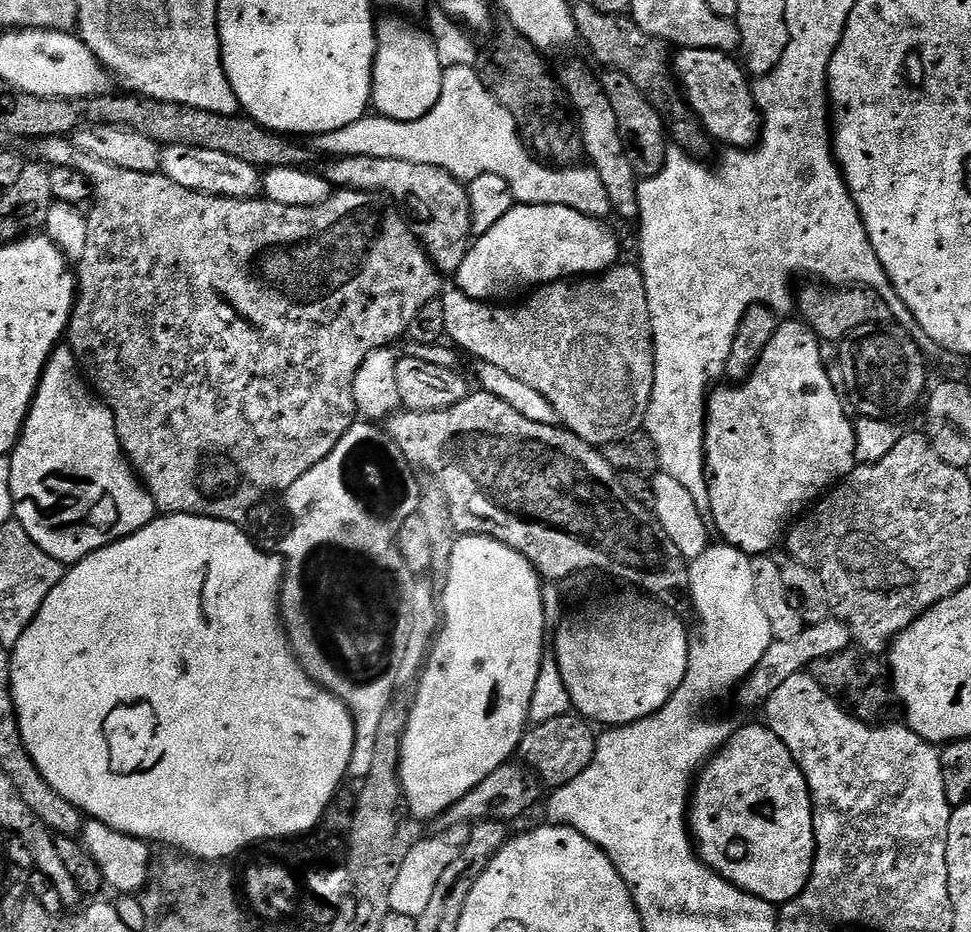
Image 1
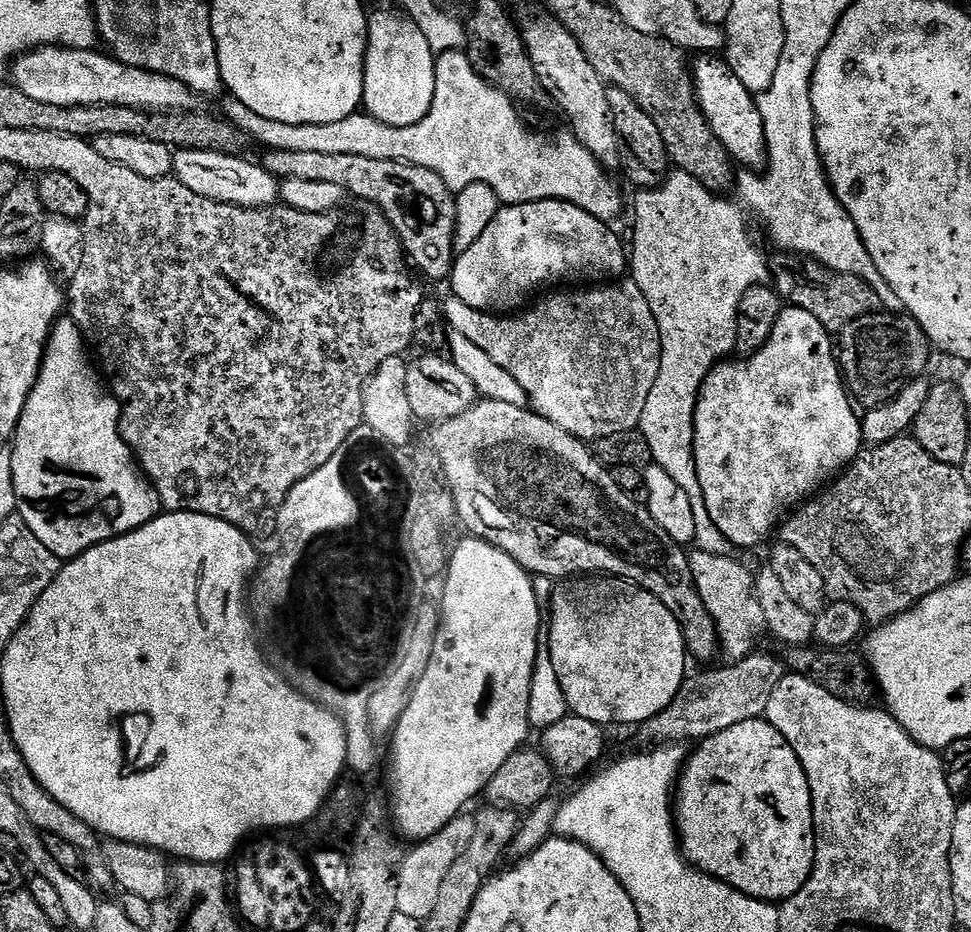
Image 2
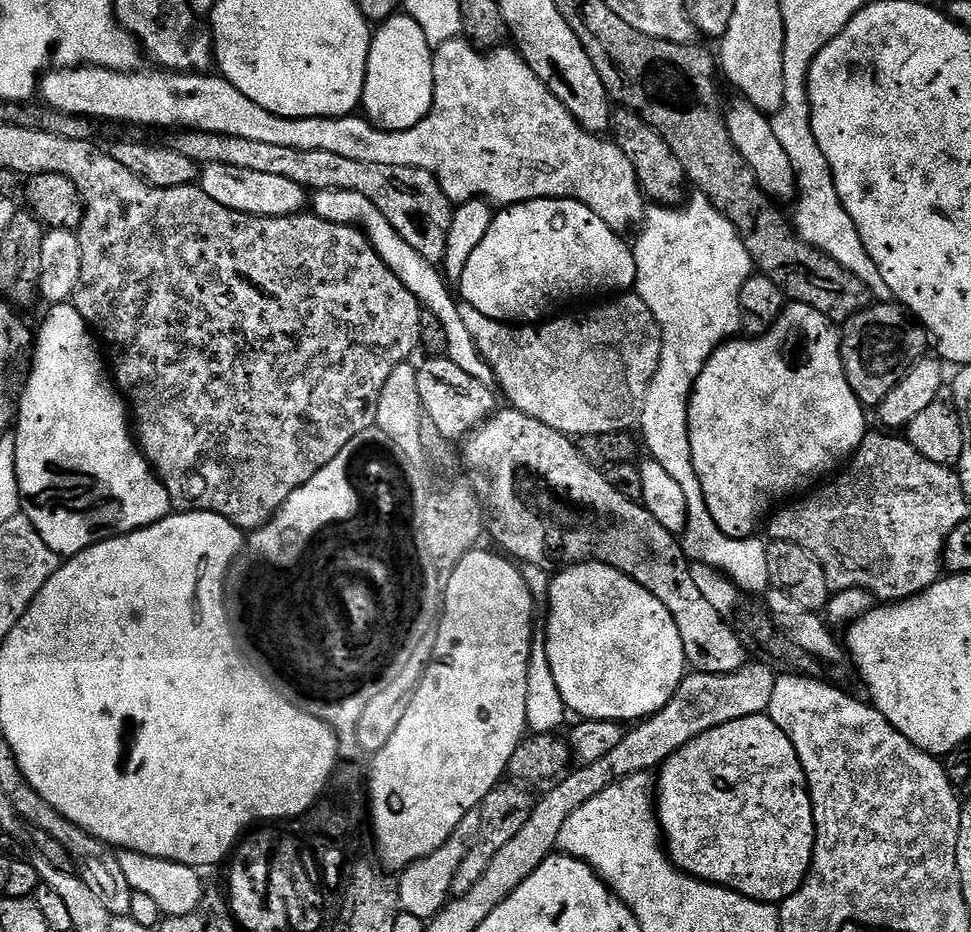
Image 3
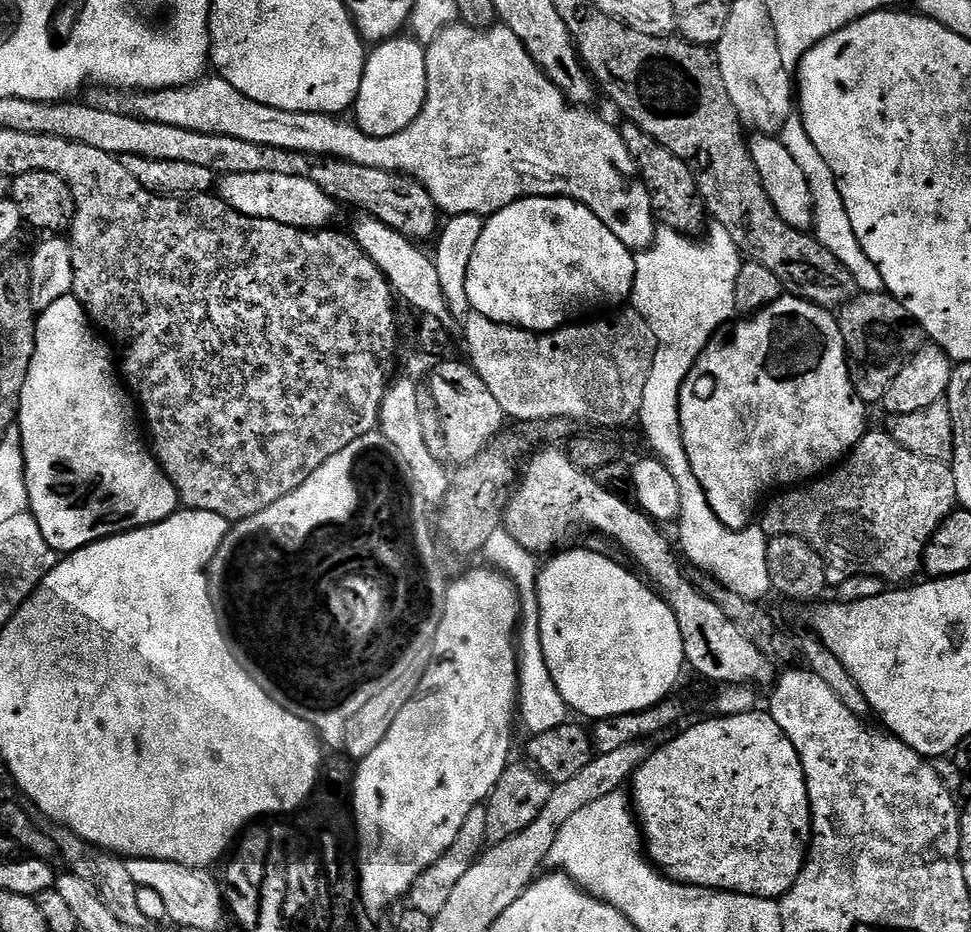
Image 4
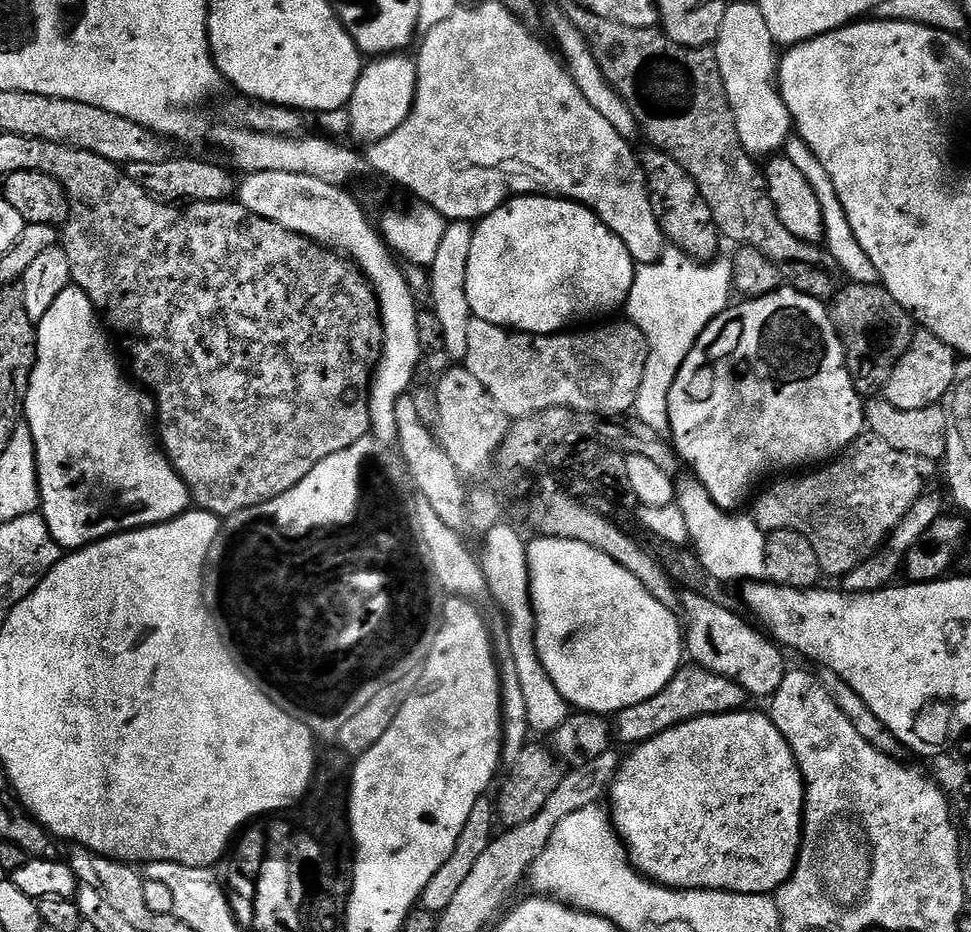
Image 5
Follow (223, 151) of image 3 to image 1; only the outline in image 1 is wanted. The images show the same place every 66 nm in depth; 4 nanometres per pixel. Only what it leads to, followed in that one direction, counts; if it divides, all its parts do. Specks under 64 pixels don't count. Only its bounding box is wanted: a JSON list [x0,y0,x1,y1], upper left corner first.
[324,156,472,276]

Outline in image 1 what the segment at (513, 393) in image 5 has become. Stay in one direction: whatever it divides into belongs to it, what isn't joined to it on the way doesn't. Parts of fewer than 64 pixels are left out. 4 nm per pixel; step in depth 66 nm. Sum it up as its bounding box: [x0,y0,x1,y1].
[442,263,655,446]

